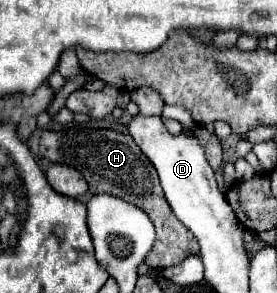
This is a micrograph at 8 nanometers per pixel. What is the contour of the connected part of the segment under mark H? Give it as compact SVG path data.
M69 127L63 131L43 131L39 151L45 159L51 163L63 163L69 167L77 167L85 181L89 183L89 191L95 193L109 193L115 197L121 197L123 201L139 207L149 215L149 219L155 225L155 245L145 257L145 265L151 269L167 269L189 255L199 253L199 243L195 235L173 215L155 167L147 157L141 153L141 149L135 145L133 137L127 133L119 133L113 129L89 129L89 127Z

